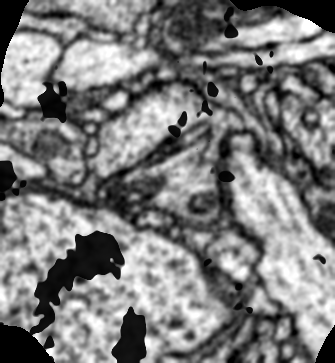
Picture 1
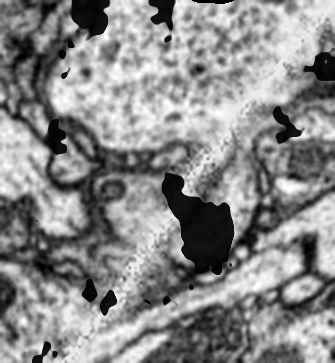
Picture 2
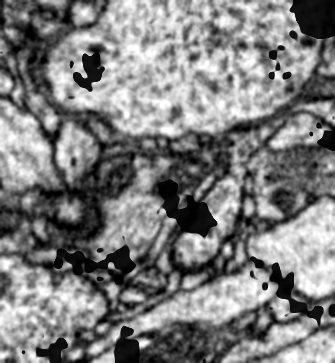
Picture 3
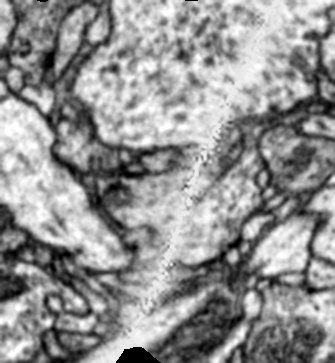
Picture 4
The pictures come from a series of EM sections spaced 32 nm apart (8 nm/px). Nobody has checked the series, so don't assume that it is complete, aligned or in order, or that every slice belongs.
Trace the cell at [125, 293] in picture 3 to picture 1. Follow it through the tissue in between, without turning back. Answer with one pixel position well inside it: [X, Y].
[248, 84]

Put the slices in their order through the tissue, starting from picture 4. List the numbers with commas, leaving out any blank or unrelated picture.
4, 1, 2, 3

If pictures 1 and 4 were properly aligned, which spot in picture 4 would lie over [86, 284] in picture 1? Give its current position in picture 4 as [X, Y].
[198, 62]

